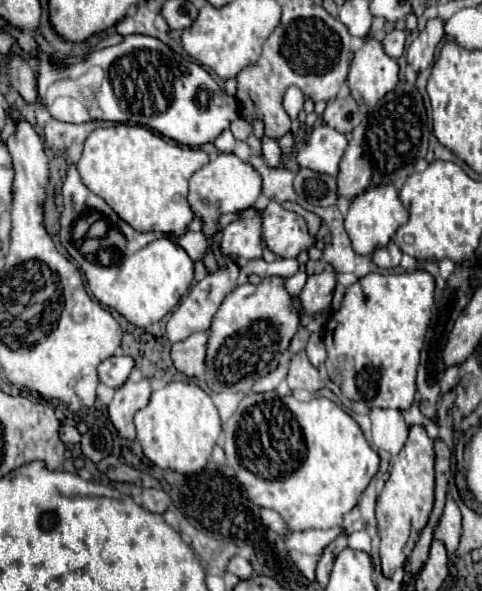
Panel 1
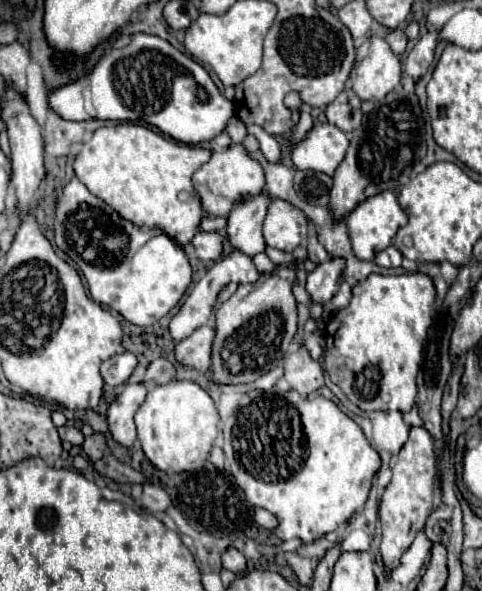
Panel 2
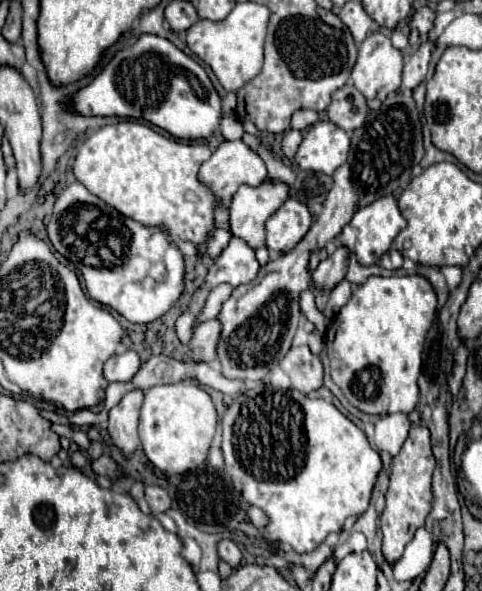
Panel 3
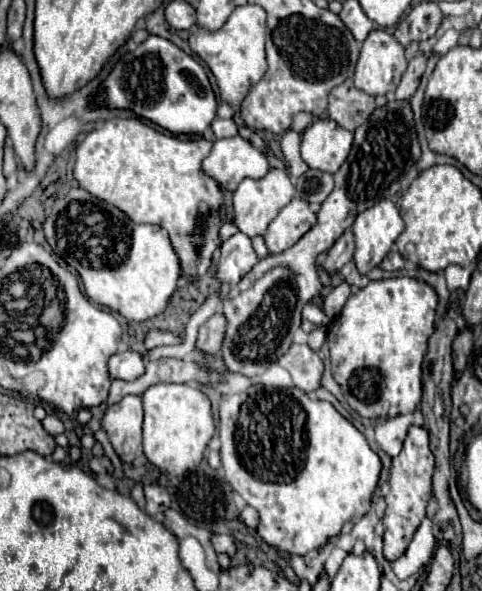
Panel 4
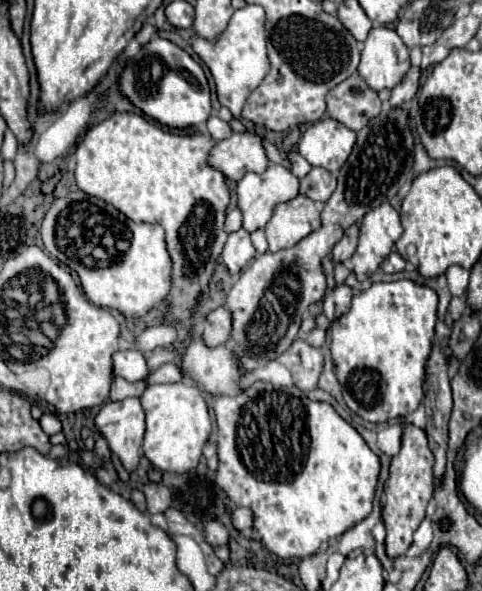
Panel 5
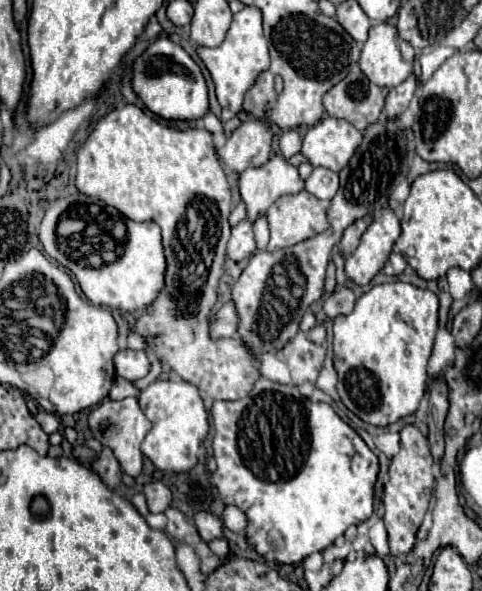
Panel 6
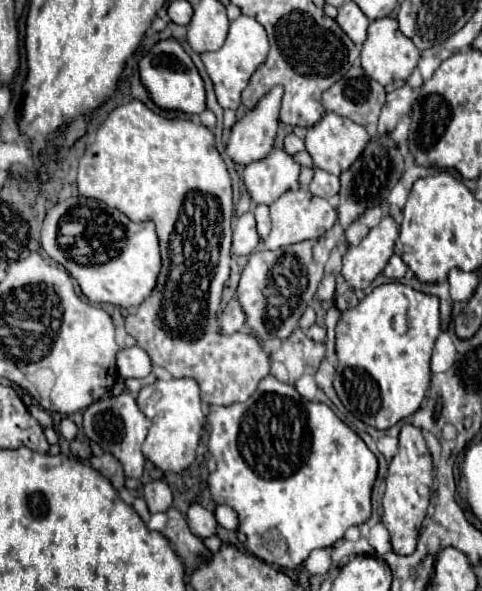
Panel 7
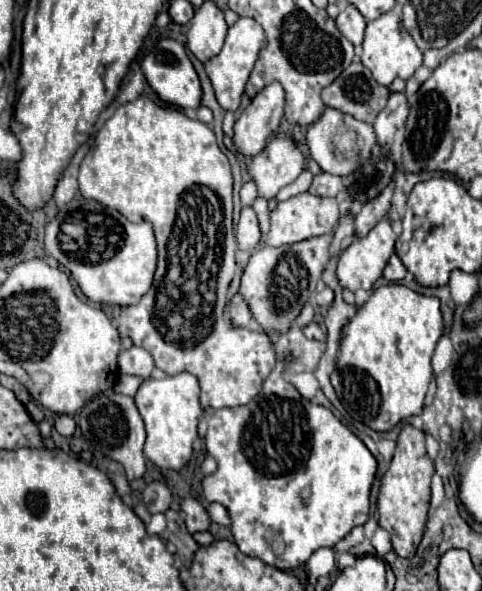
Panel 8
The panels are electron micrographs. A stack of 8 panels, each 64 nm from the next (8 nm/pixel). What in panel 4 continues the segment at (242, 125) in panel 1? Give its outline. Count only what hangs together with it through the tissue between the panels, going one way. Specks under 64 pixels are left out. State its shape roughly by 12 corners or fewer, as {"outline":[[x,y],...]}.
{"outline":[[216,118],[212,132],[216,138],[238,136],[234,120]]}

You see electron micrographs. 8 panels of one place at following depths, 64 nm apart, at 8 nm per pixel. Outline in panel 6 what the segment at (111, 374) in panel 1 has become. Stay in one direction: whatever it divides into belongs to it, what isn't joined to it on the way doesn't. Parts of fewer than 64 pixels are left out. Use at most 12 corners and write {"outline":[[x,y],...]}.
{"outline":[[120,350],[116,374],[134,382],[150,370],[146,352]]}

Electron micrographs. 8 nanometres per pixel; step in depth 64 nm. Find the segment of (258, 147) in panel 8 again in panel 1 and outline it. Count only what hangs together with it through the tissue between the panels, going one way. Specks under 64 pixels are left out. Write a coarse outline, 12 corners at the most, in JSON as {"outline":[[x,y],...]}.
{"outline":[[236,154],[190,178],[188,202],[208,240],[220,216],[254,206],[262,178]]}

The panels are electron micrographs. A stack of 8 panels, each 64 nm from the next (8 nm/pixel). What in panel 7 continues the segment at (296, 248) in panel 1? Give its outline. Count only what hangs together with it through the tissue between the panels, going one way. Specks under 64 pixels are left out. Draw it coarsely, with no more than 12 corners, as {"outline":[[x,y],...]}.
{"outline":[[308,190],[270,206],[266,250],[320,238],[336,222],[330,200]]}

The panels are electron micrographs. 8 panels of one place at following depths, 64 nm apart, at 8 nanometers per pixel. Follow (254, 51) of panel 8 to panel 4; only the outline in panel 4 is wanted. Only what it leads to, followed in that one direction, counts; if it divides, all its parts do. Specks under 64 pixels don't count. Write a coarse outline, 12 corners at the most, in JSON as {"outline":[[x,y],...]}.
{"outline":[[236,6],[188,38],[242,124],[240,102],[266,72],[266,10]]}

